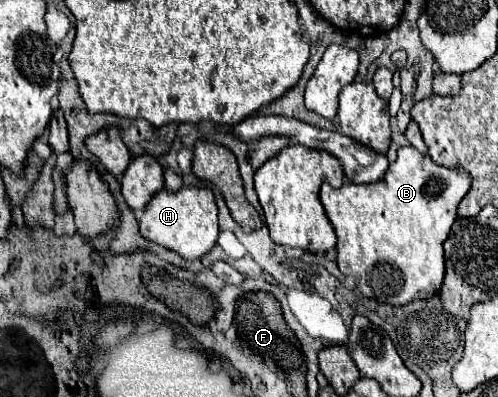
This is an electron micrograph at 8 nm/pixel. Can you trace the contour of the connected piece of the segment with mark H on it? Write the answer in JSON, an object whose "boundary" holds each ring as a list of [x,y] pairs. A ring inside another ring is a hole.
{"boundary":[[[165,188],[159,190],[141,216],[139,232],[147,242],[173,250],[183,260],[193,262],[203,258],[217,244],[219,236],[217,206],[213,192],[207,188],[181,188],[177,192],[169,192]]]}

